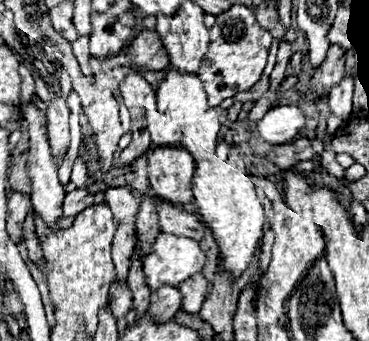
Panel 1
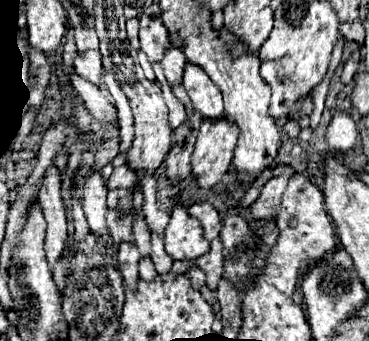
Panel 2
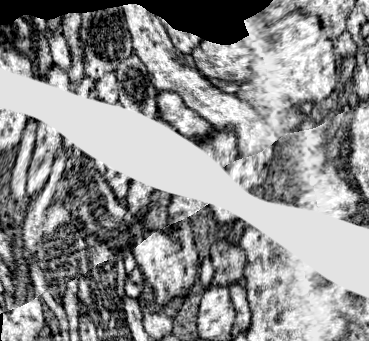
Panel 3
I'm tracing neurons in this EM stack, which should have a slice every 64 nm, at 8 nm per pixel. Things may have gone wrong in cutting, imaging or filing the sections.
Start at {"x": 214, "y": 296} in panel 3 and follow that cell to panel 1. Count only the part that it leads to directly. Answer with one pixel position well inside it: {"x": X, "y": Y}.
{"x": 176, "y": 259}

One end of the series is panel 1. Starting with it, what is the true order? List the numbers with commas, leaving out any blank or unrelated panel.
1, 2, 3

